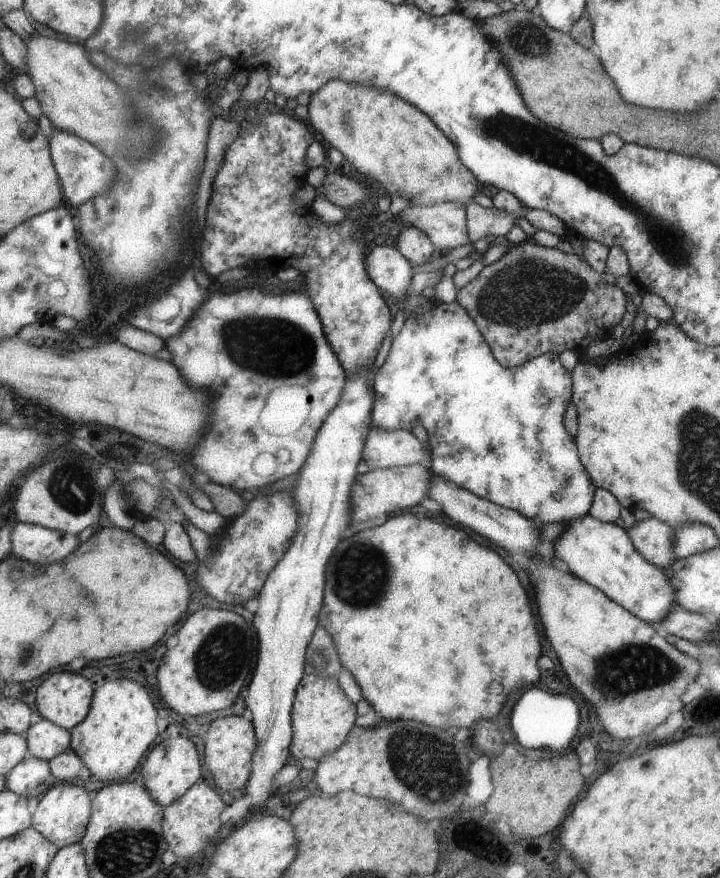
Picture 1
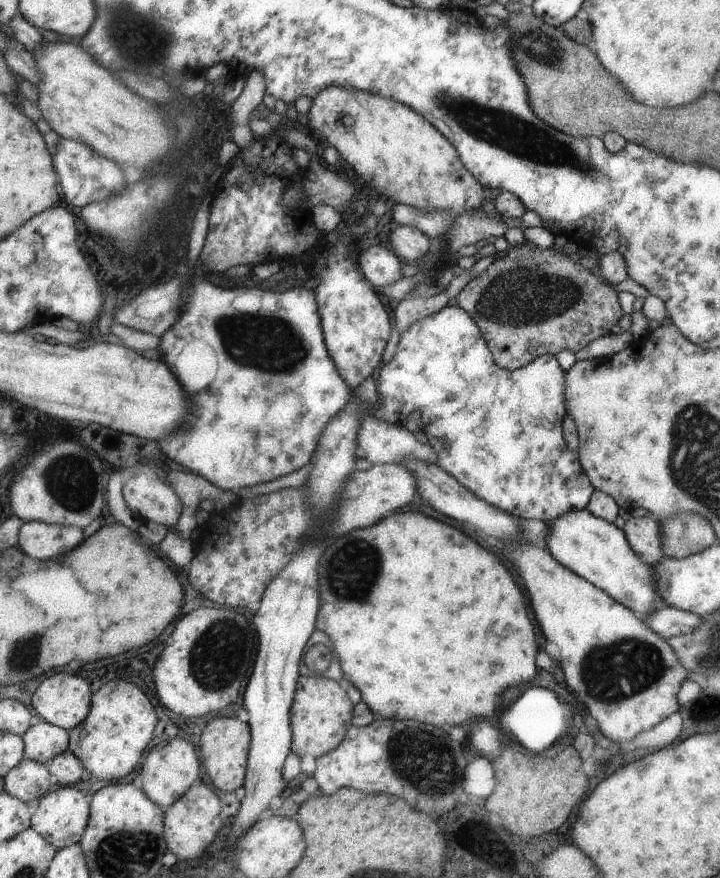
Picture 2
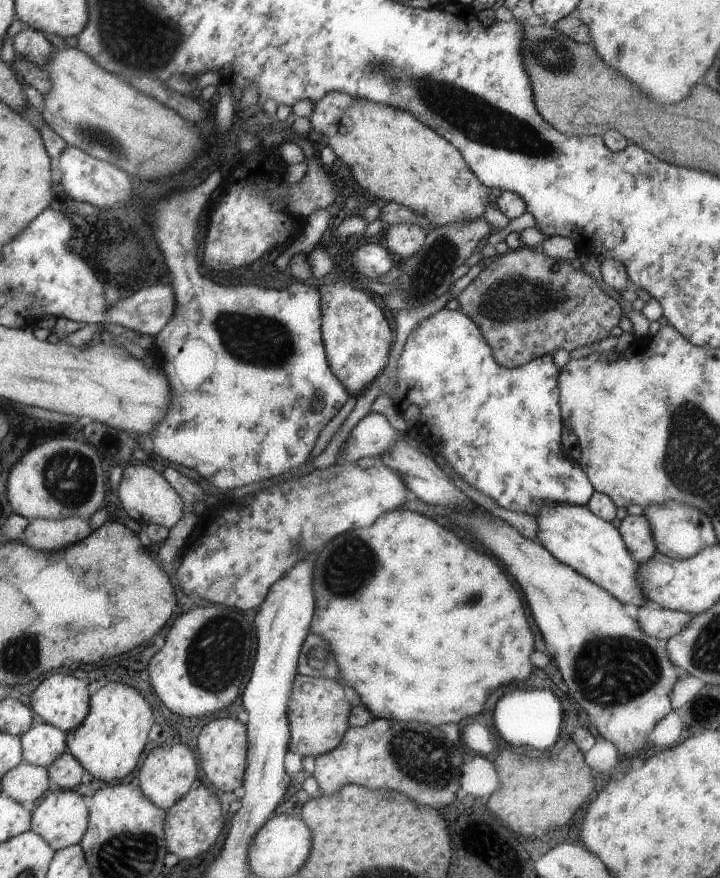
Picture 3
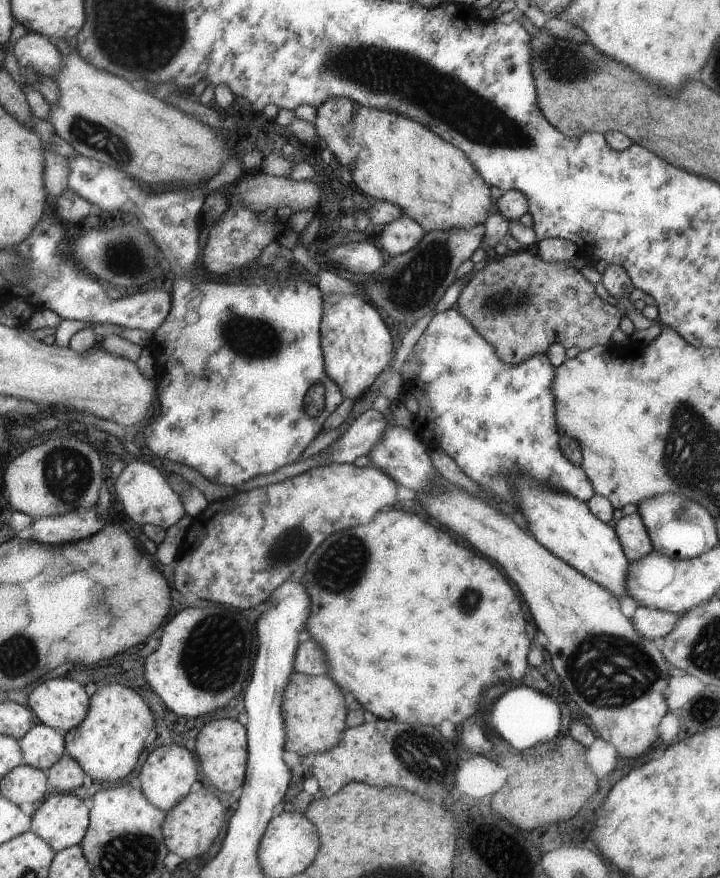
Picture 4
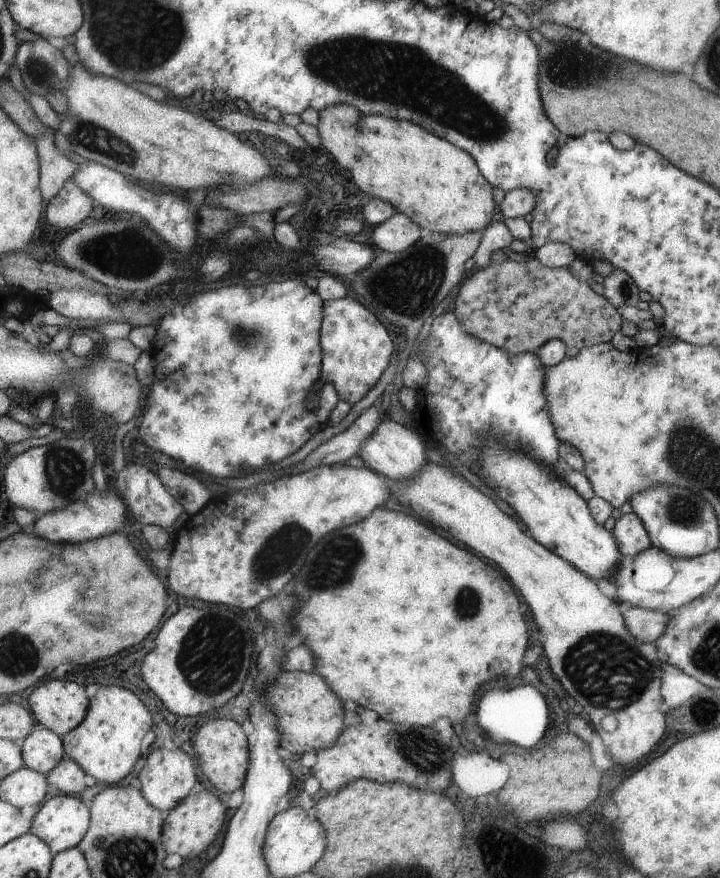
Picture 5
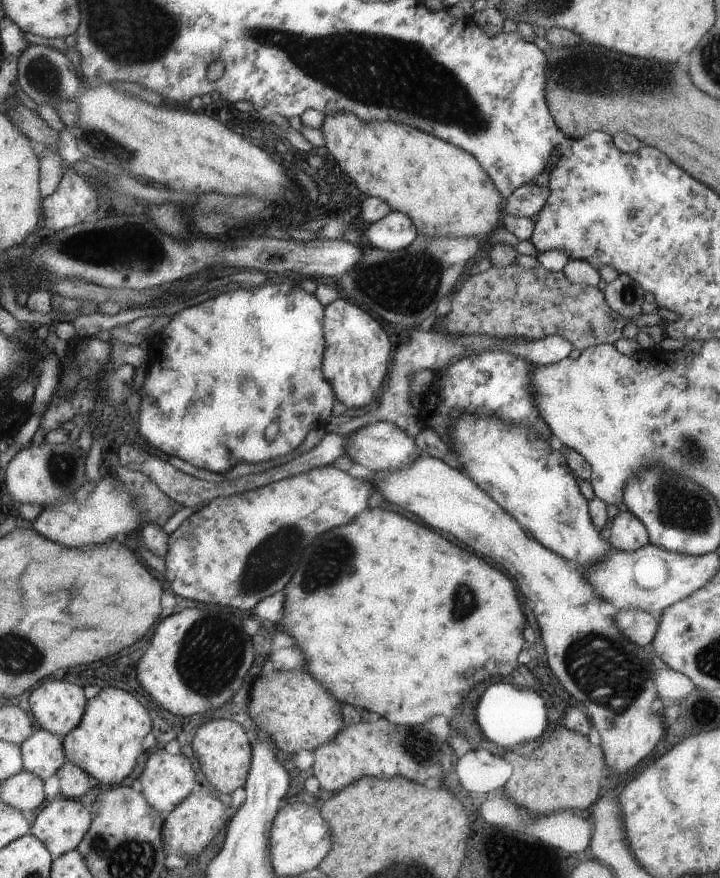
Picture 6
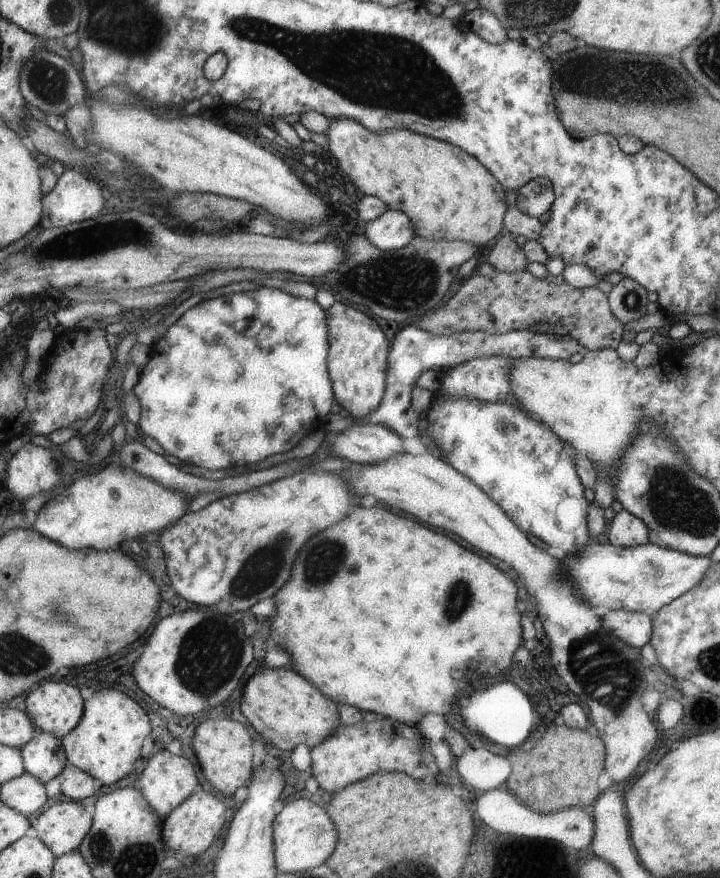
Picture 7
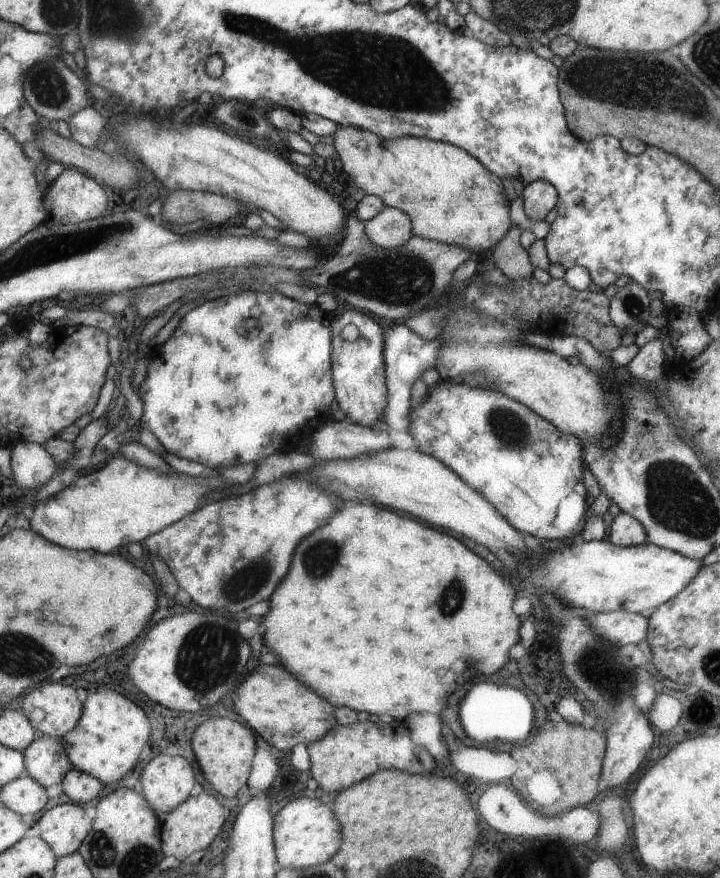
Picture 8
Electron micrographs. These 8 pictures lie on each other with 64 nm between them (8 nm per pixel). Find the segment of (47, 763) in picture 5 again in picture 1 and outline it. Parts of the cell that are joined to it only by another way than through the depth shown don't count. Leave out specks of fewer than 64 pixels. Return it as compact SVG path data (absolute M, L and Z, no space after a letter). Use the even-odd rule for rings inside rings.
M46 719L33 724L25 736L29 754L36 758L51 761L65 750L72 749L71 732Z

